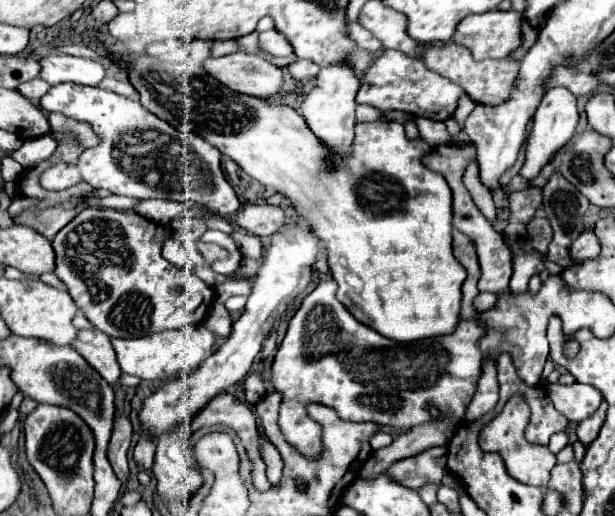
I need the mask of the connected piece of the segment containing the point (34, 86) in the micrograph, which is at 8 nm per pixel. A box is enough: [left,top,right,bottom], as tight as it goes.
[19,78,51,102]

